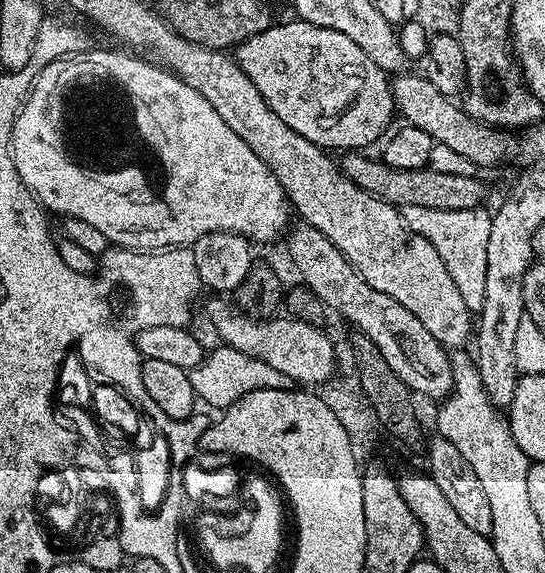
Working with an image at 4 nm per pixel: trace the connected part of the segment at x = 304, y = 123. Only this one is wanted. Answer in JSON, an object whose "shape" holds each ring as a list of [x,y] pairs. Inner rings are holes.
{"shape":[[[291,18],[288,24],[272,23],[265,31],[244,40],[234,49],[233,55],[241,70],[249,74],[253,86],[261,90],[261,98],[265,98],[269,110],[273,110],[273,114],[277,114],[285,126],[297,130],[301,138],[309,138],[309,142],[318,148],[370,149],[367,147],[374,140],[384,139],[385,133],[392,127],[391,119],[396,119],[397,107],[388,73],[377,66],[377,62],[373,62],[373,58],[369,58],[361,46],[357,46],[353,38],[345,38],[345,34],[337,34],[337,30],[325,30],[321,26]]]}

